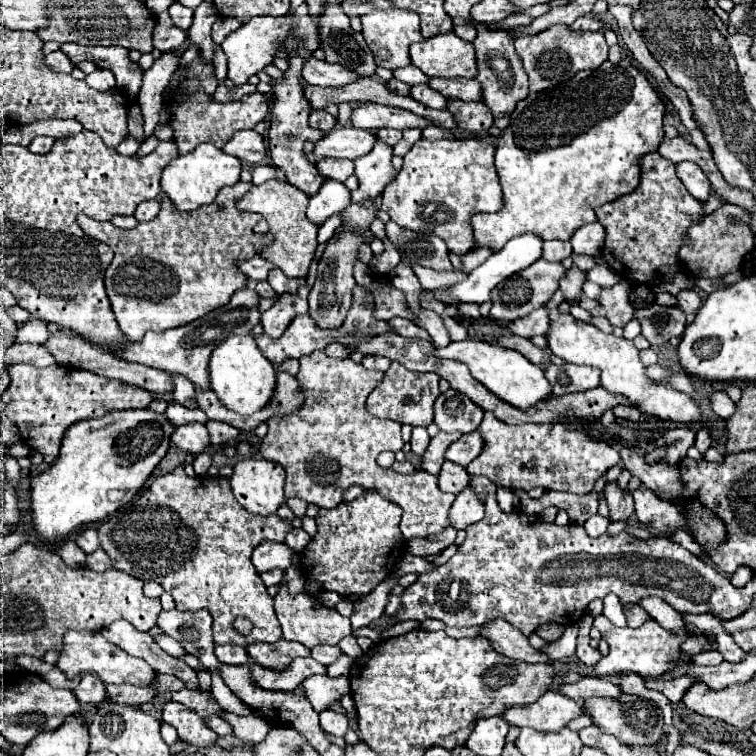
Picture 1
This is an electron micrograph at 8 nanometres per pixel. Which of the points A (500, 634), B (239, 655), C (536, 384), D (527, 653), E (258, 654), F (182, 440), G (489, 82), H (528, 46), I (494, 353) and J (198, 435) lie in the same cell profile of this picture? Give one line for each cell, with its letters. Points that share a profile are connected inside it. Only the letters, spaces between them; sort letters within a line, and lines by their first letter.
A D
B
C I
E
F J
G
H

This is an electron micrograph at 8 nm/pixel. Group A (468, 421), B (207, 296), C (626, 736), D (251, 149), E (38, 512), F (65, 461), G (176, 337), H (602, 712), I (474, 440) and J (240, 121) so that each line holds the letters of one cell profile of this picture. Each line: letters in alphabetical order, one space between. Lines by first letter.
A
B
C H
D
E F
G
I
J

